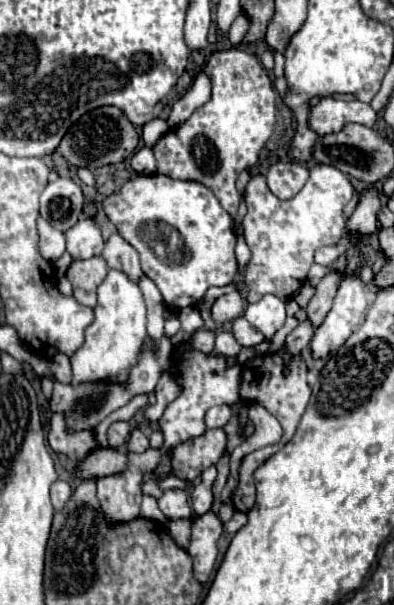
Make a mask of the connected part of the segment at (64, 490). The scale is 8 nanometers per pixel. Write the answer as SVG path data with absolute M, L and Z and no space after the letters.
M55 482L51 486L51 502L53 502L55 512L59 512L59 510L65 508L65 504L71 498L71 494L73 494L73 488L67 482Z

